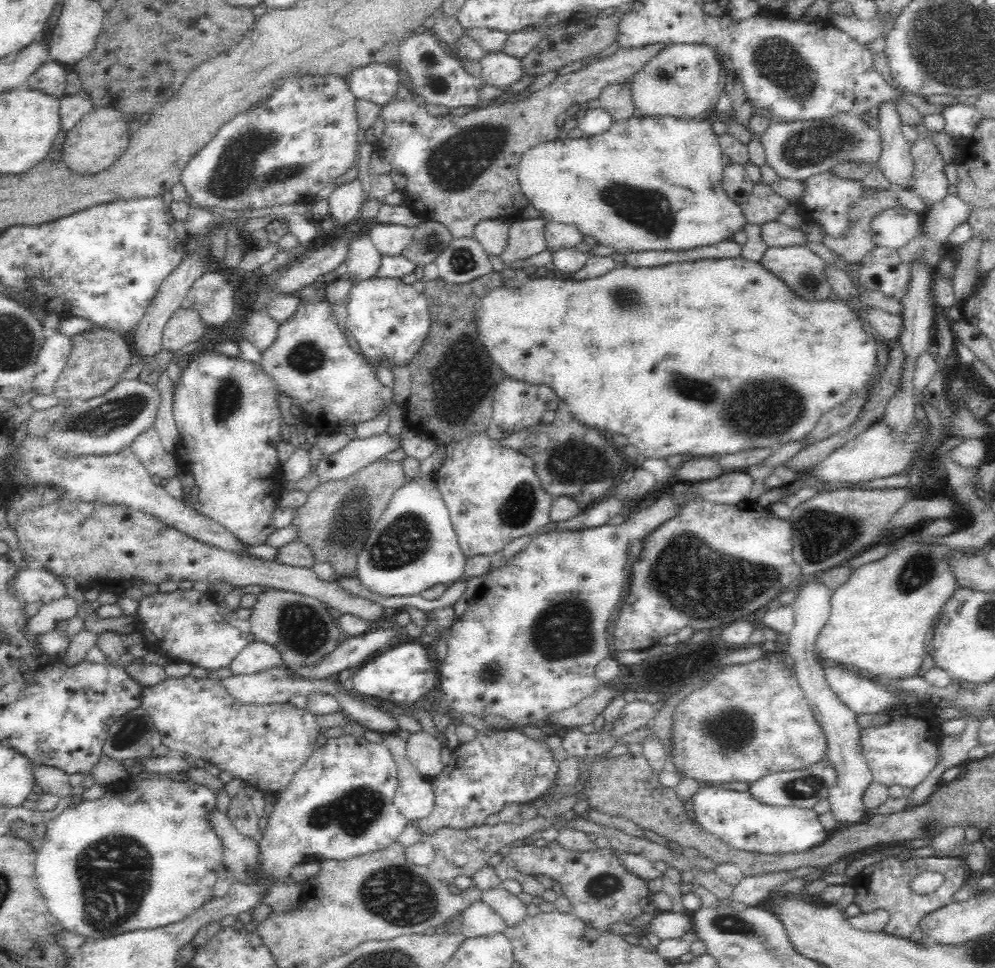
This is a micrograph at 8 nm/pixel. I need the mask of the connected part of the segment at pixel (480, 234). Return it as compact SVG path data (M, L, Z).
M504 217L482 220L475 227L475 234L472 236L472 239L476 240L489 255L502 258L501 254L503 253L503 250L506 250L508 244L510 226L510 222L507 222Z

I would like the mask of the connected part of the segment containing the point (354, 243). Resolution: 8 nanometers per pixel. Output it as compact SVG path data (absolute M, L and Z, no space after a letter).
M369 235L350 238L345 259L348 275L352 284L375 277L381 262L381 255L372 243Z

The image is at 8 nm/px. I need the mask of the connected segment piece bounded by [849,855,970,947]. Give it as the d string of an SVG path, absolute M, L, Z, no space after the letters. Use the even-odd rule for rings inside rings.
M932 855L927 858L911 859L888 857L863 868L853 876L849 884L854 887L852 903L857 905L860 913L878 909L888 911L889 920L886 922L886 926L880 930L882 933L904 937L904 939L910 939L910 941L920 943L925 947L926 944L929 944L929 941L923 936L922 929L919 927L921 918L944 905L950 904L954 892L965 884L969 876L966 861L960 856L935 857L935 855ZM924 871L941 872L945 876L944 884L930 894L920 895L911 892L908 884L912 882L914 876Z

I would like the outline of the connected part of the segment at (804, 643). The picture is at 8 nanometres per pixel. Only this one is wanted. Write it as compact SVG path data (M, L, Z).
M810 577L795 592L796 596L791 604L795 612L795 623L794 628L789 632L786 656L792 663L797 682L800 684L817 724L825 733L828 743L825 758L830 760L834 771L837 772L835 784L830 787L827 798L830 803L830 812L838 823L836 829L850 827L866 820L867 811L862 805L862 792L873 780L872 771L860 753L856 715L837 698L837 694L826 683L825 673L819 663L820 657L815 652L818 632L822 630L830 614L832 591L823 583L815 582L813 577Z

